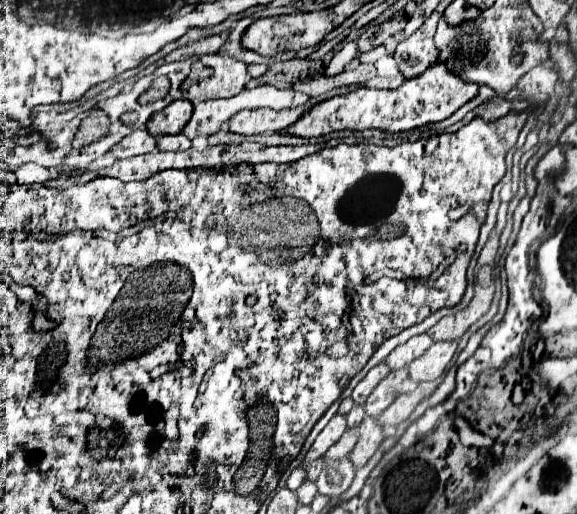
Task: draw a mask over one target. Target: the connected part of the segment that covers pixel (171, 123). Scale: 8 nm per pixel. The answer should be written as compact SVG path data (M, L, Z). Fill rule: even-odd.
M173 101L165 109L157 111L147 121L147 131L151 135L175 135L181 133L193 113L193 105L189 101Z

